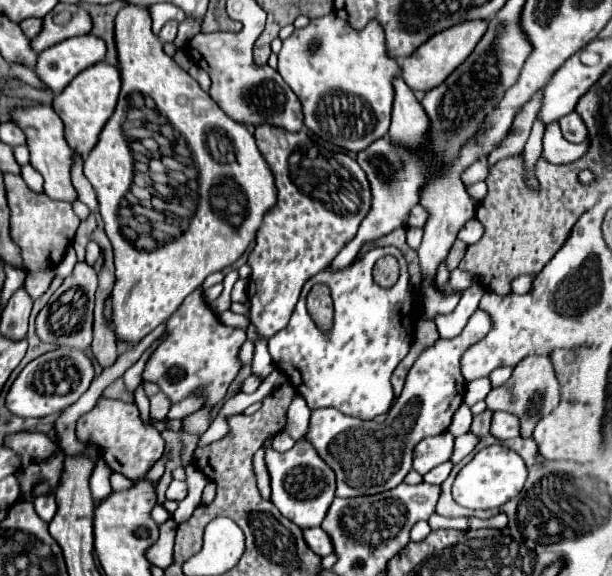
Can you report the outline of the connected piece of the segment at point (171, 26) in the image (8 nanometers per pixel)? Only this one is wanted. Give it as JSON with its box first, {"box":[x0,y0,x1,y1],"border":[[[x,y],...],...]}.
{"box":[159,20,177,42],"border":[[[169,20],[169,22],[161,28],[159,38],[161,38],[161,42],[173,42],[173,40],[175,40],[175,34],[177,34],[177,22],[175,22],[175,20]]]}

